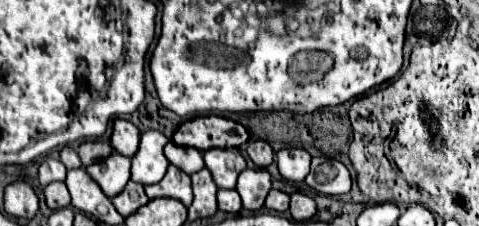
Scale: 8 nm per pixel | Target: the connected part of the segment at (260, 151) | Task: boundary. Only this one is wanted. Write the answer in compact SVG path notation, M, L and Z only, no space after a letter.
M264 140L252 142L252 144L248 146L246 154L248 154L248 158L250 158L258 168L266 168L266 166L272 164L272 160L274 160L274 152L272 152L270 144L264 142Z

